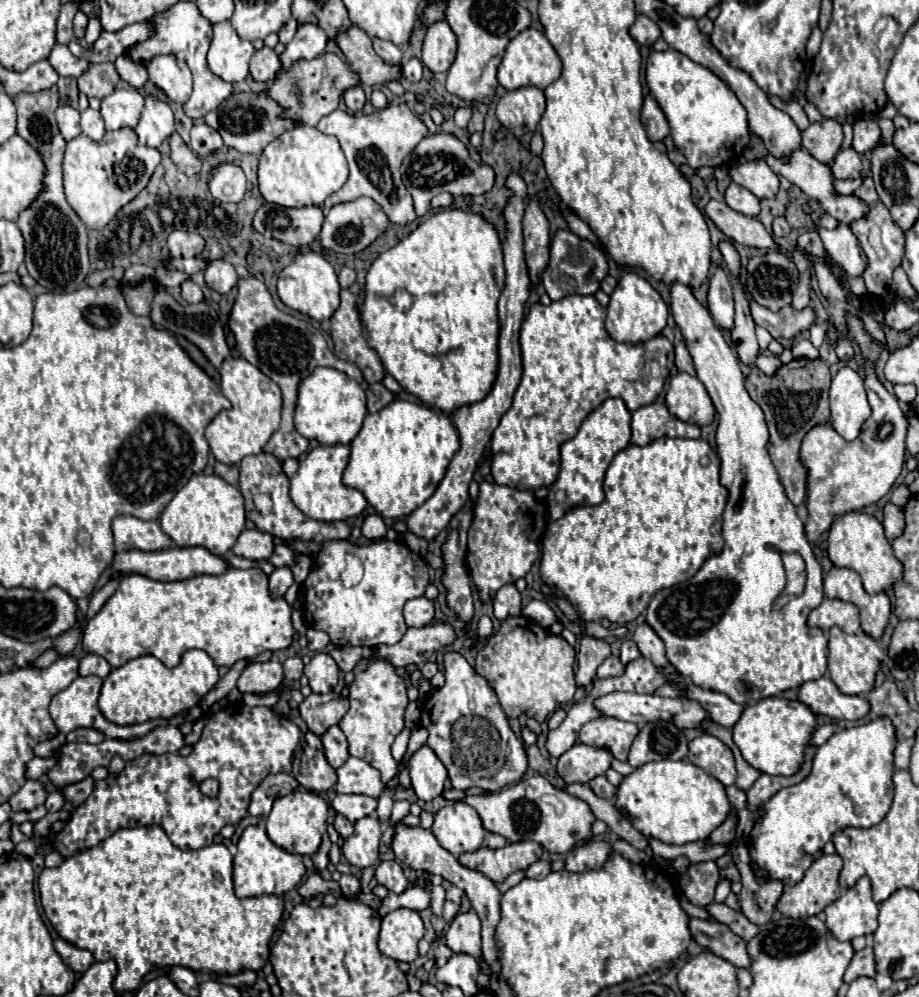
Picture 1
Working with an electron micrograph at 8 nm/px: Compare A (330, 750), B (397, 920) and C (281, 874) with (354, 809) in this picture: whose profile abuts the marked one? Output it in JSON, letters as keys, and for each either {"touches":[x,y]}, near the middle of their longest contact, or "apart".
{"A":"apart","B":"apart","C":"apart"}

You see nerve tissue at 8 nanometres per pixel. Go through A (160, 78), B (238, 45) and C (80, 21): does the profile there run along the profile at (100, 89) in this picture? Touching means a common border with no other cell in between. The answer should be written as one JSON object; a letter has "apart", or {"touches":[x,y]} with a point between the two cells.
{"A":"apart","B":"apart","C":"apart"}

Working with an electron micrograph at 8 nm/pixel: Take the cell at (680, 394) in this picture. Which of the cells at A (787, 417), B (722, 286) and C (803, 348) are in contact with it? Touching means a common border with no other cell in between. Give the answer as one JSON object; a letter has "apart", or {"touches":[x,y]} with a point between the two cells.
{"A":"apart","B":"apart","C":"apart"}

